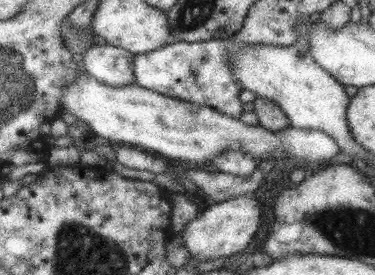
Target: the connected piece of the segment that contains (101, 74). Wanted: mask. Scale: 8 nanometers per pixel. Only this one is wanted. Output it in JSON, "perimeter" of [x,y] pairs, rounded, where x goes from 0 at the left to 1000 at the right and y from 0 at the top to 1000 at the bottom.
{"perimeter":[[[291,160],[232,167],[216,251],[280,309],[360,305],[355,280],[357,200],[336,178]]]}

